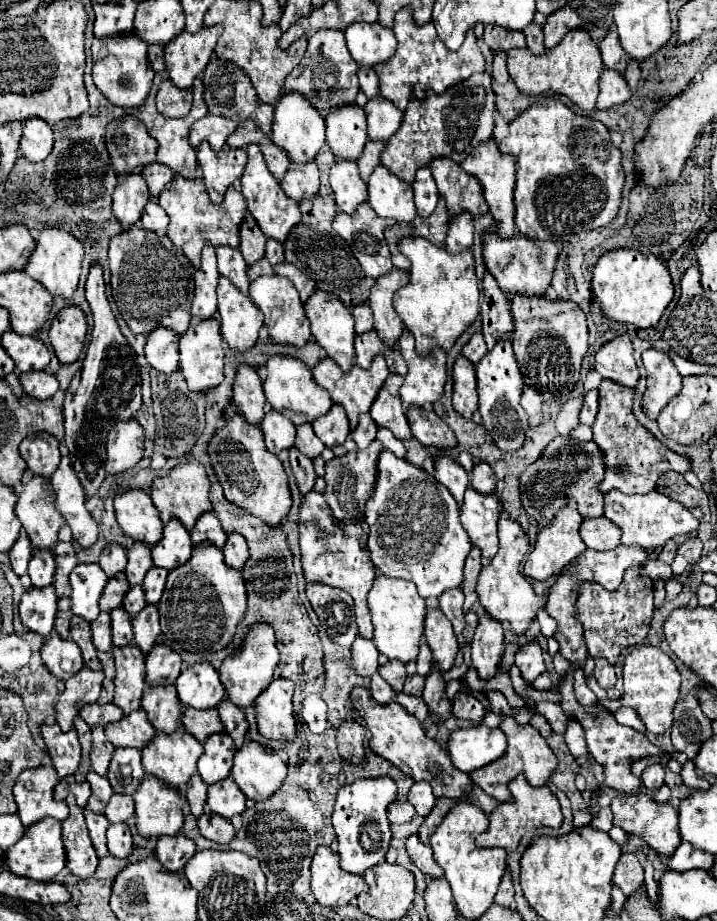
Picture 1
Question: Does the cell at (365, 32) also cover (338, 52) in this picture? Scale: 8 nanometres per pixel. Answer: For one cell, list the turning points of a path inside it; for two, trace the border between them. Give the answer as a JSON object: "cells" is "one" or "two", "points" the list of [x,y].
{"cells":"two","points":[[344,32],[345,42],[347,42],[348,51],[350,51],[352,57],[356,60],[357,66],[359,67]]}

